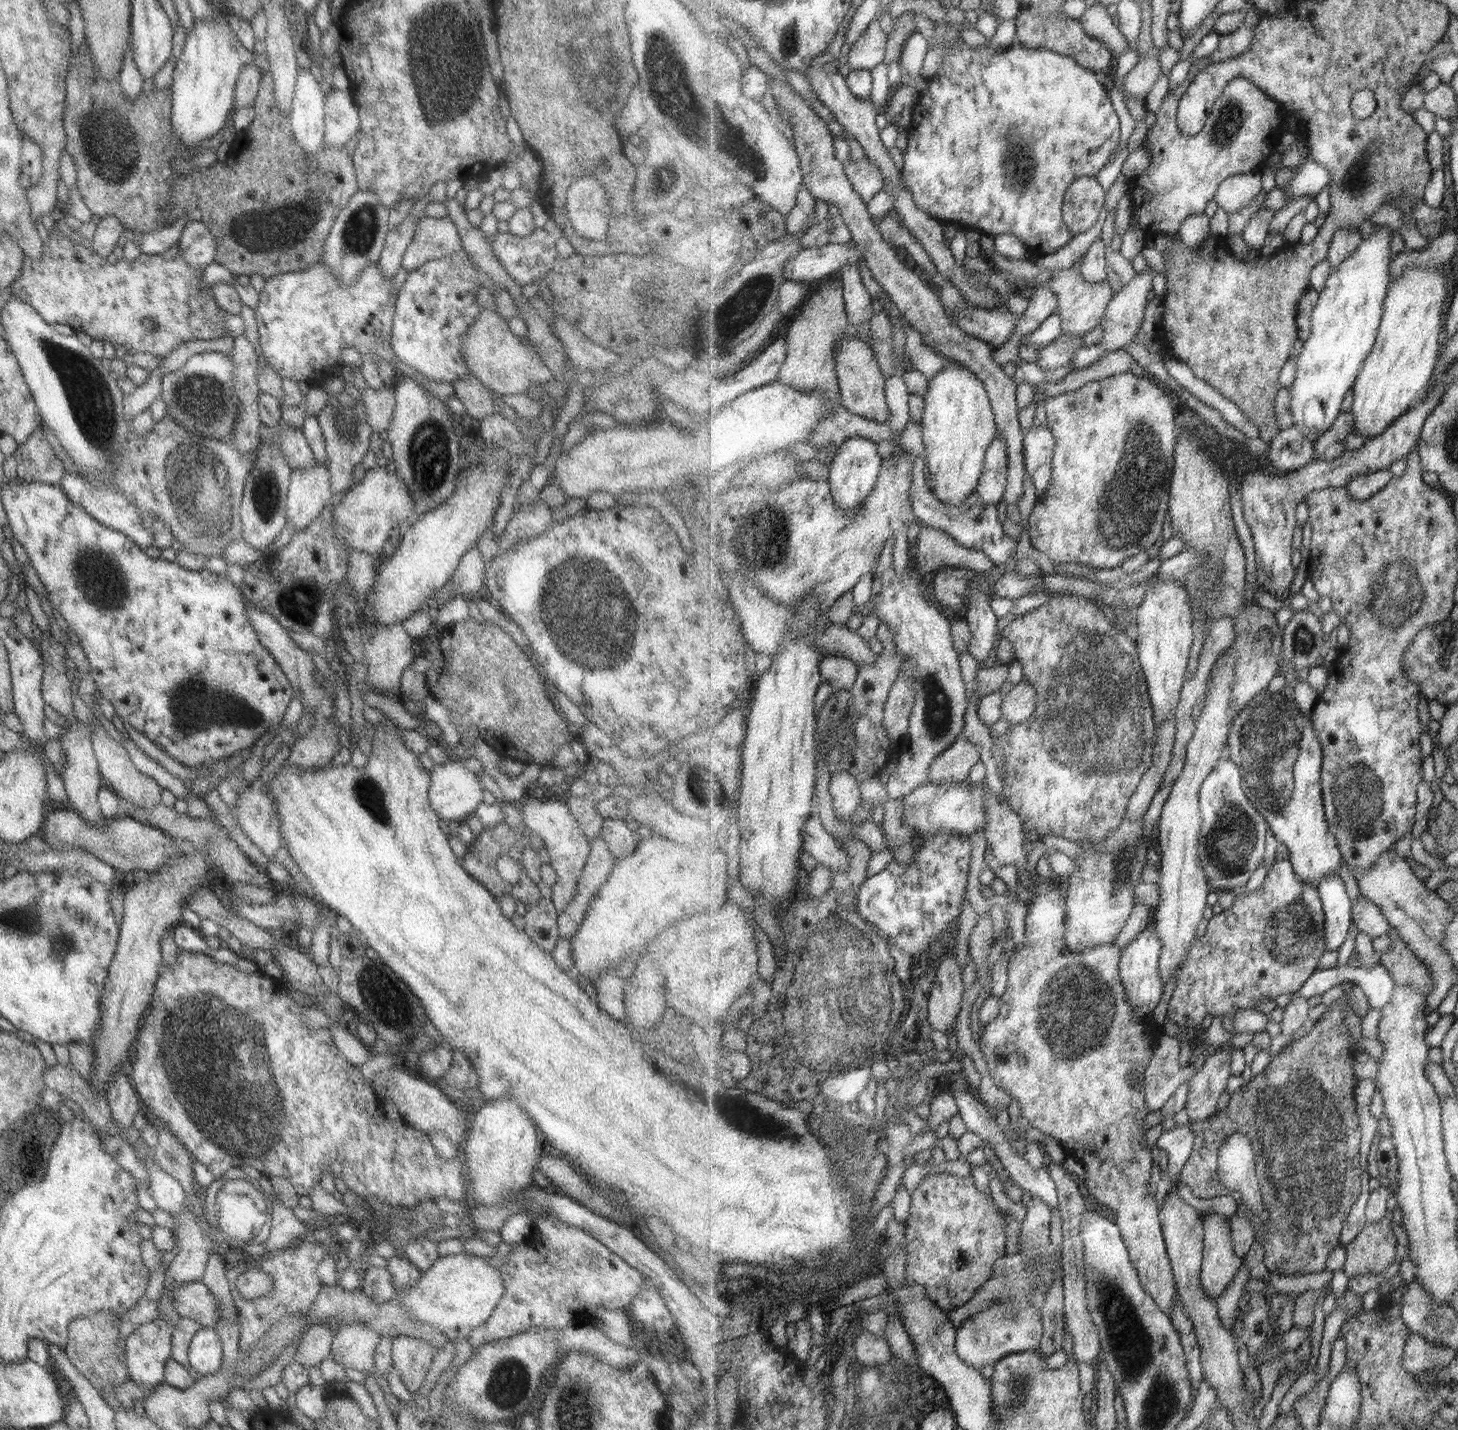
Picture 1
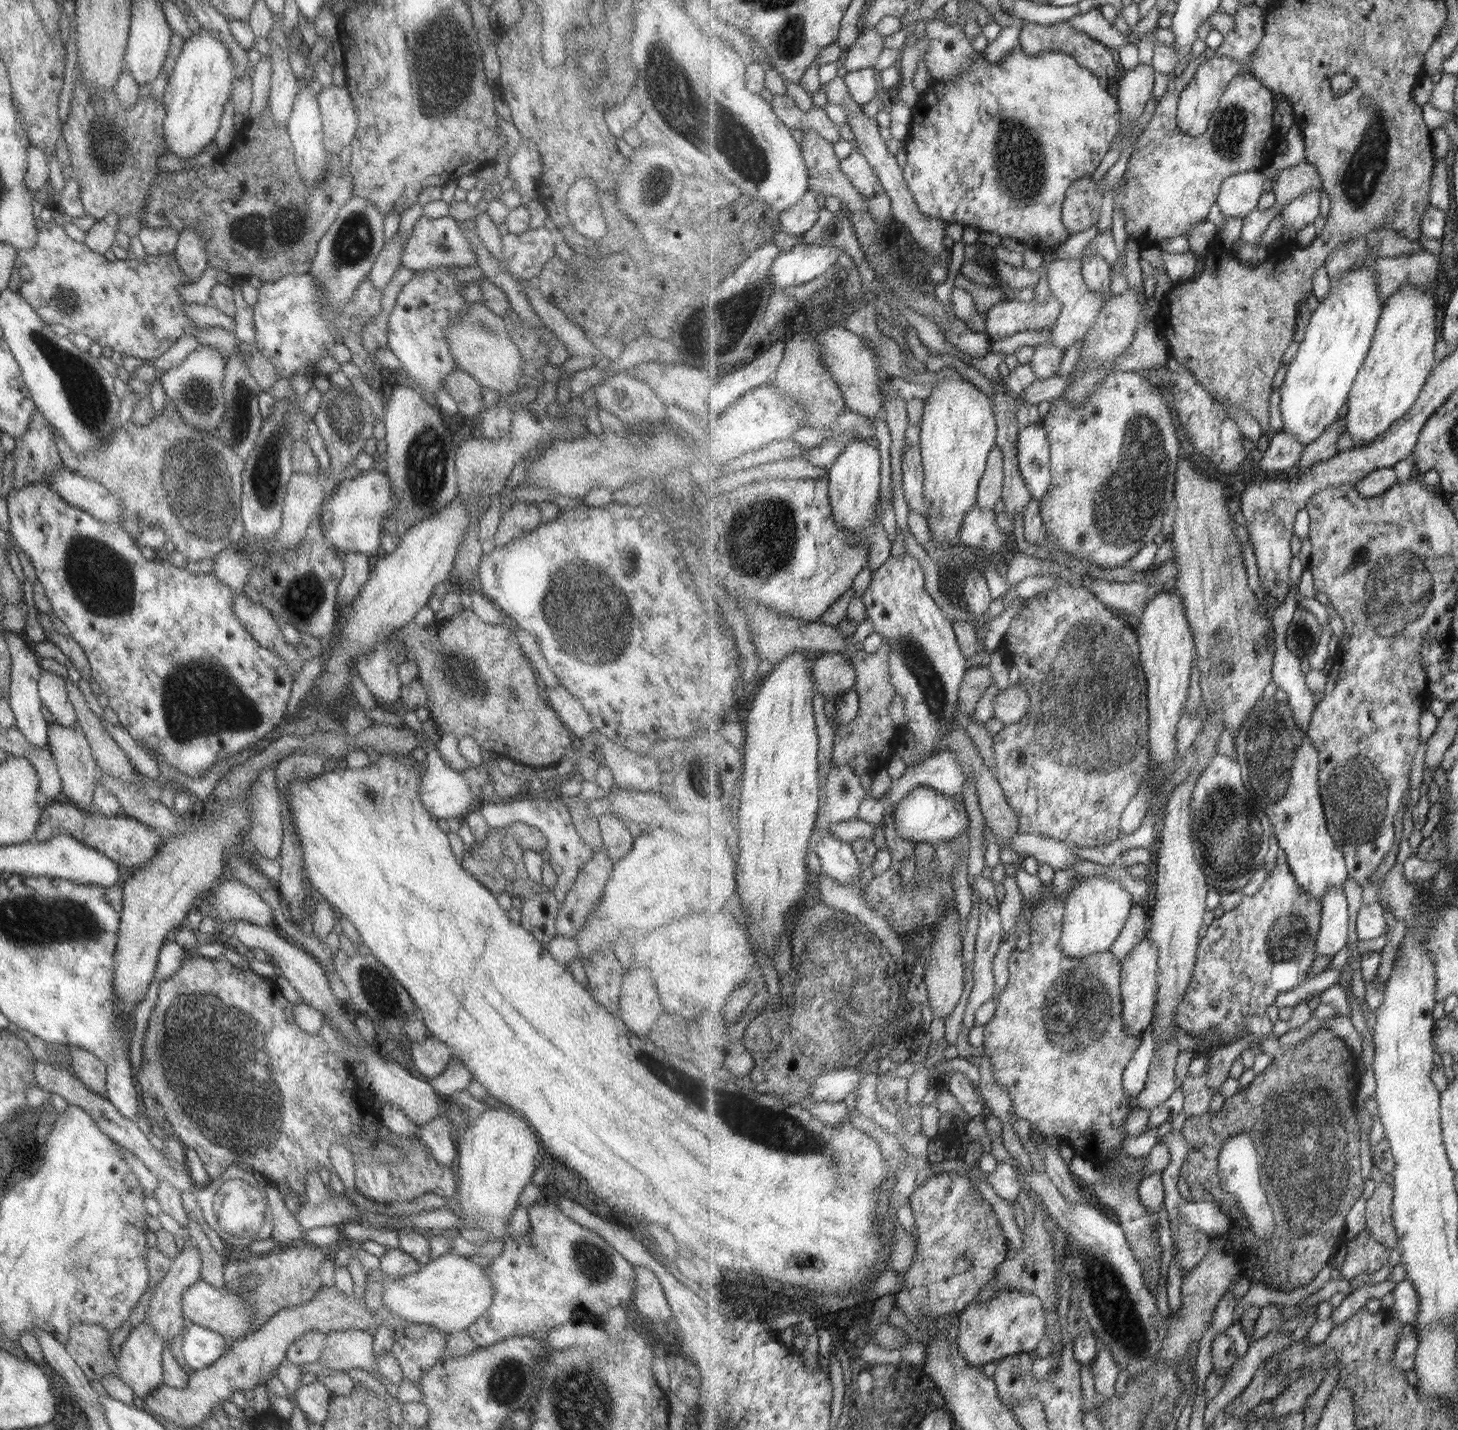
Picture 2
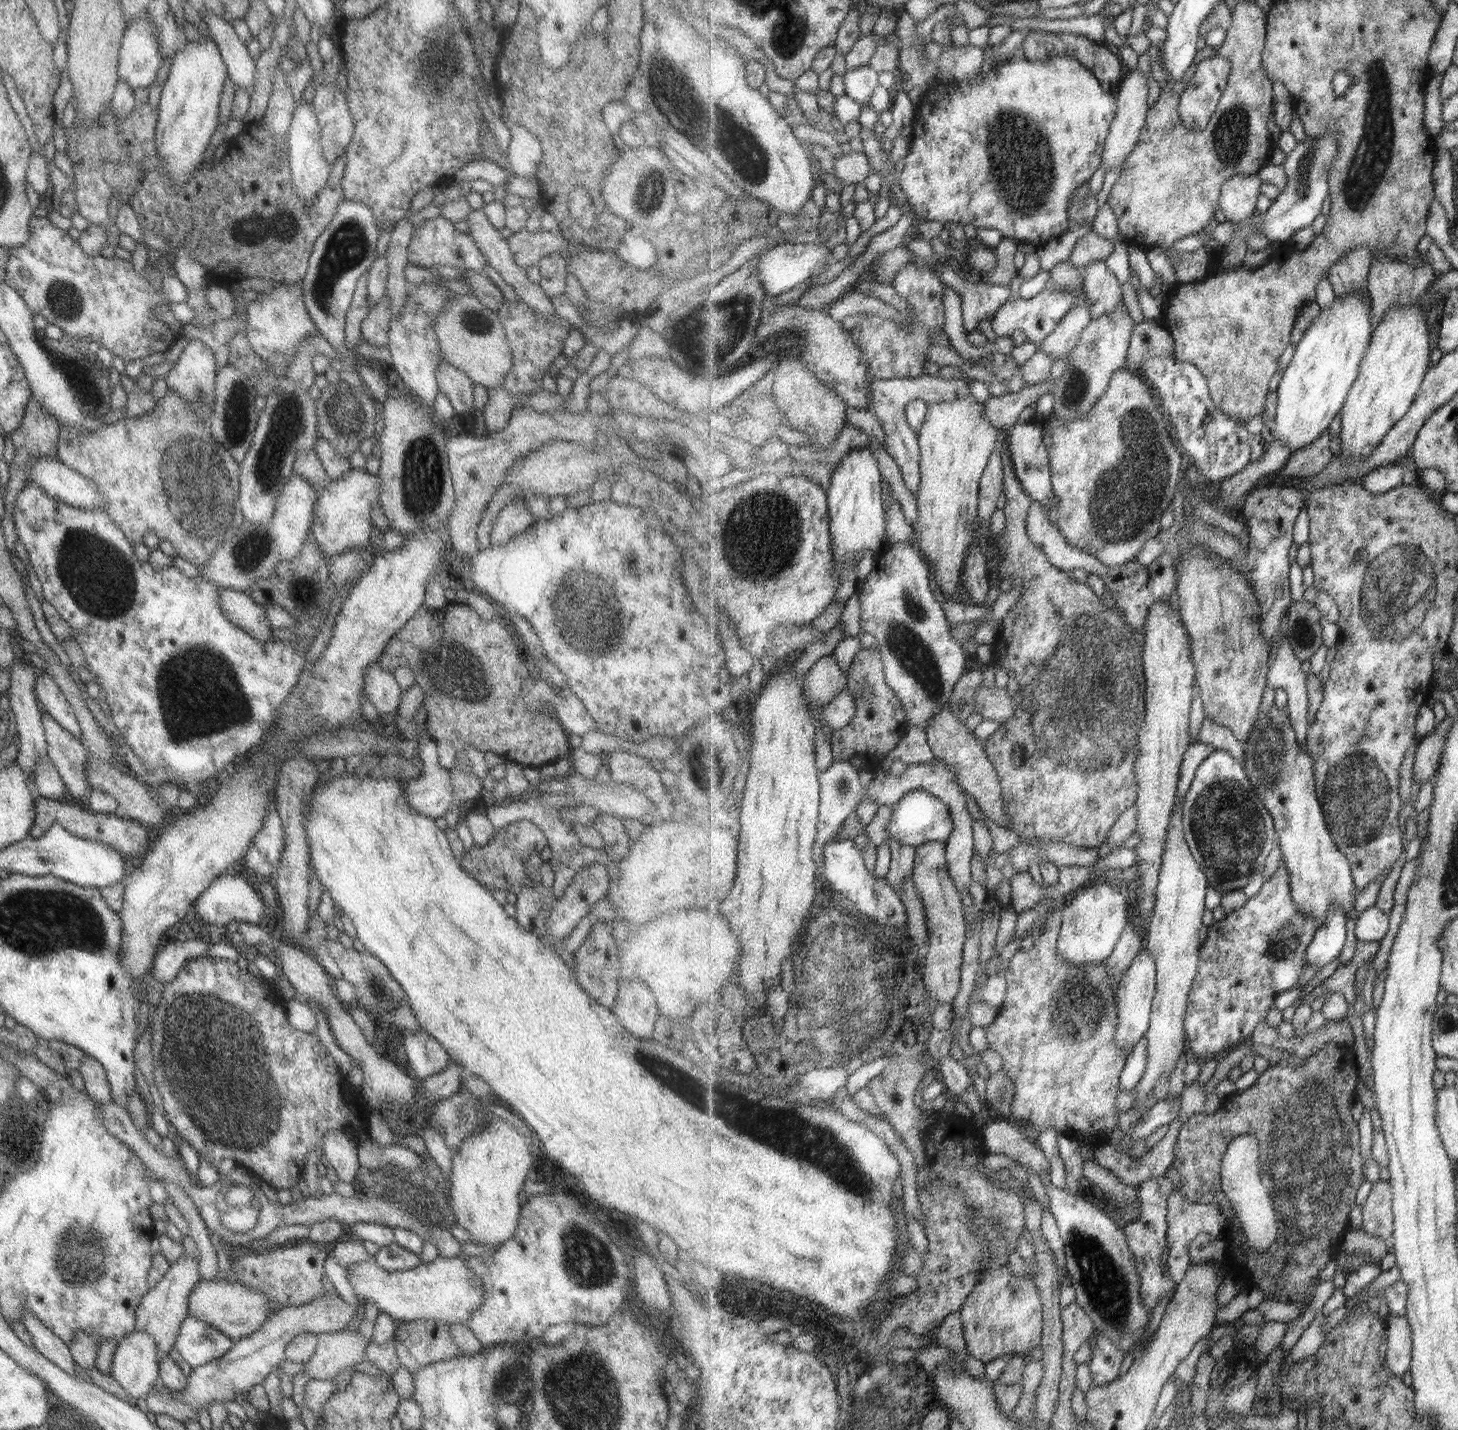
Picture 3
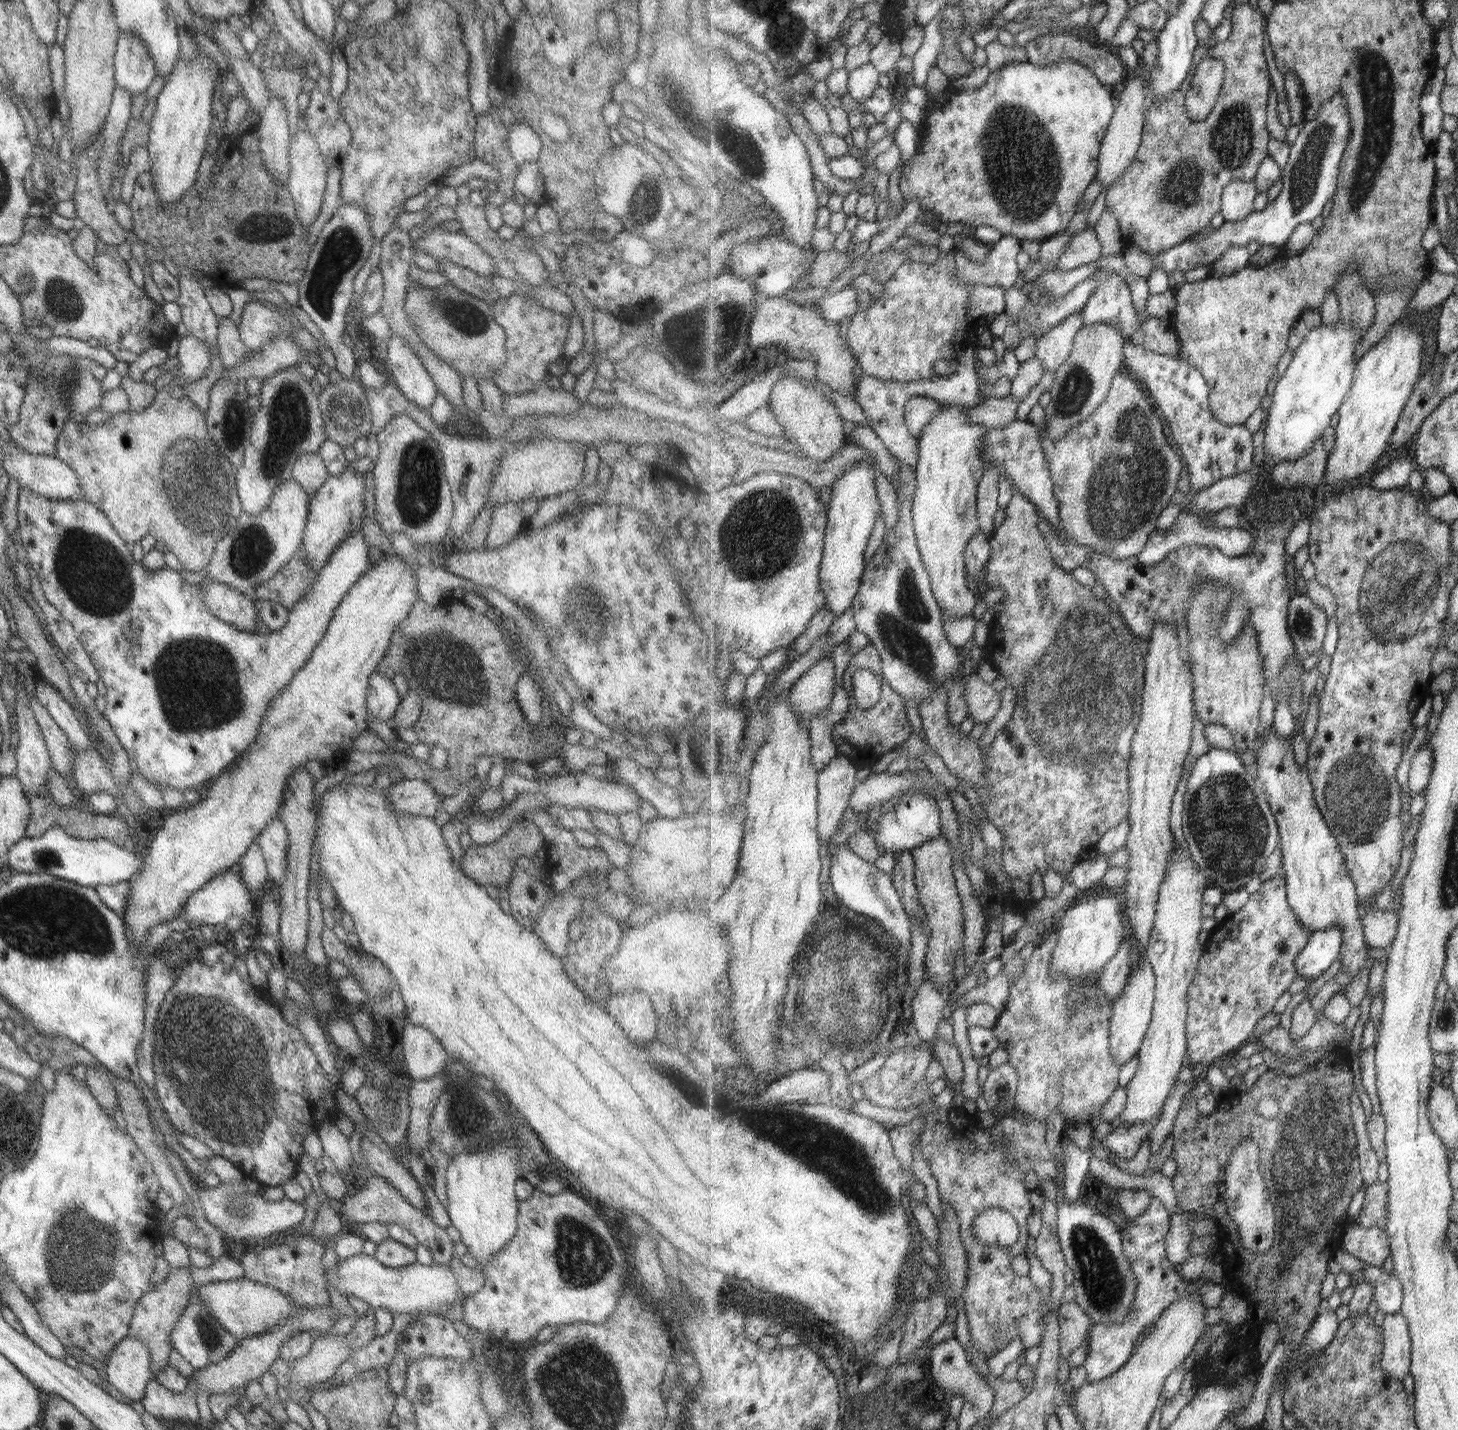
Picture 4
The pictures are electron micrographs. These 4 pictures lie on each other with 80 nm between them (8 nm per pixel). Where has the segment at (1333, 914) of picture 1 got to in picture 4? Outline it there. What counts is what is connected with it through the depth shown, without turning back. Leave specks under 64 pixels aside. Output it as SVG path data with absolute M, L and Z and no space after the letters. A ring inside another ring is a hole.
M1329 928L1314 932L1303 952L1296 958L1298 976L1305 975L1307 980L1321 976L1333 962L1340 958L1343 949L1343 930Z

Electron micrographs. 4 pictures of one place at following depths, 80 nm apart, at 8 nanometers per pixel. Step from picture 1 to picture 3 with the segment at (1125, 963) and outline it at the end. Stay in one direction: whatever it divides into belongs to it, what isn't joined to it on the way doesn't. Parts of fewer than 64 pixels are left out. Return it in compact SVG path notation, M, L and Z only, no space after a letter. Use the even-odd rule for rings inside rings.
M1144 948L1139 951L1137 958L1132 960L1132 965L1127 972L1124 972L1122 981L1116 988L1119 1019L1117 1042L1123 1050L1129 1049L1129 1054L1150 1029L1154 998L1157 992L1158 963L1155 962L1153 955Z

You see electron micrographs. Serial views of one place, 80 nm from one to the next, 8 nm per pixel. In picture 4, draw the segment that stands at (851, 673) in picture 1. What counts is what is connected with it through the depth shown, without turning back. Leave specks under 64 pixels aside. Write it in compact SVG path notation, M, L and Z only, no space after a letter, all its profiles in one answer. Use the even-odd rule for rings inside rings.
M831 656L820 658L789 689L790 701L800 721L810 722L831 706L837 691L836 664Z

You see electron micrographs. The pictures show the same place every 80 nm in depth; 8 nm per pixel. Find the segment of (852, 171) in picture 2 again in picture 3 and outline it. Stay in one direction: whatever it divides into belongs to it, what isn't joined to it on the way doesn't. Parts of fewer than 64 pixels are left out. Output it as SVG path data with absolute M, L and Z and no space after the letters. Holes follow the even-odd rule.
M860 148L841 155L835 161L836 176L845 184L863 184L871 174L870 159Z

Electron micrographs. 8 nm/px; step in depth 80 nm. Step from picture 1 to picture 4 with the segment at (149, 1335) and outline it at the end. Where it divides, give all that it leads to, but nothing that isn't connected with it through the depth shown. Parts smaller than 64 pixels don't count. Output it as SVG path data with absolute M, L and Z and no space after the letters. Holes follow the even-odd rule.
M126 1337L111 1348L106 1358L105 1380L119 1394L136 1404L151 1379L151 1360L143 1342Z

